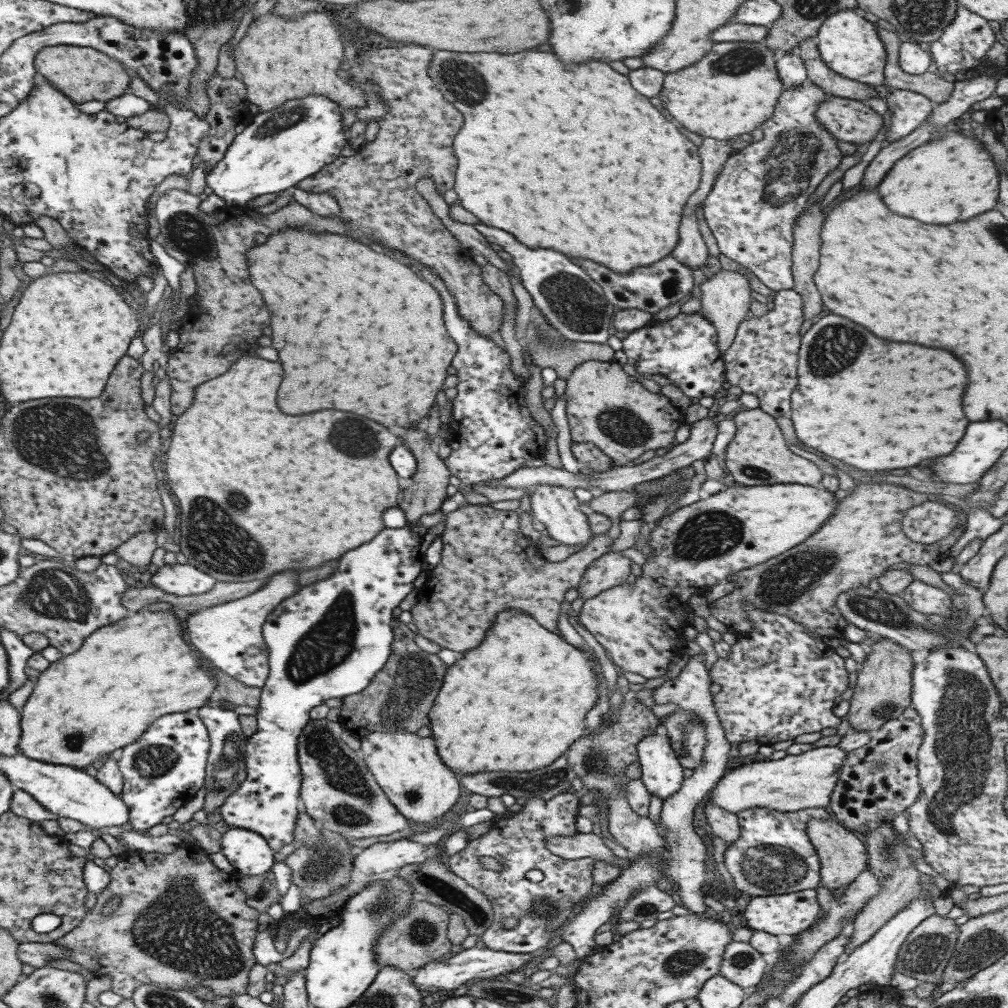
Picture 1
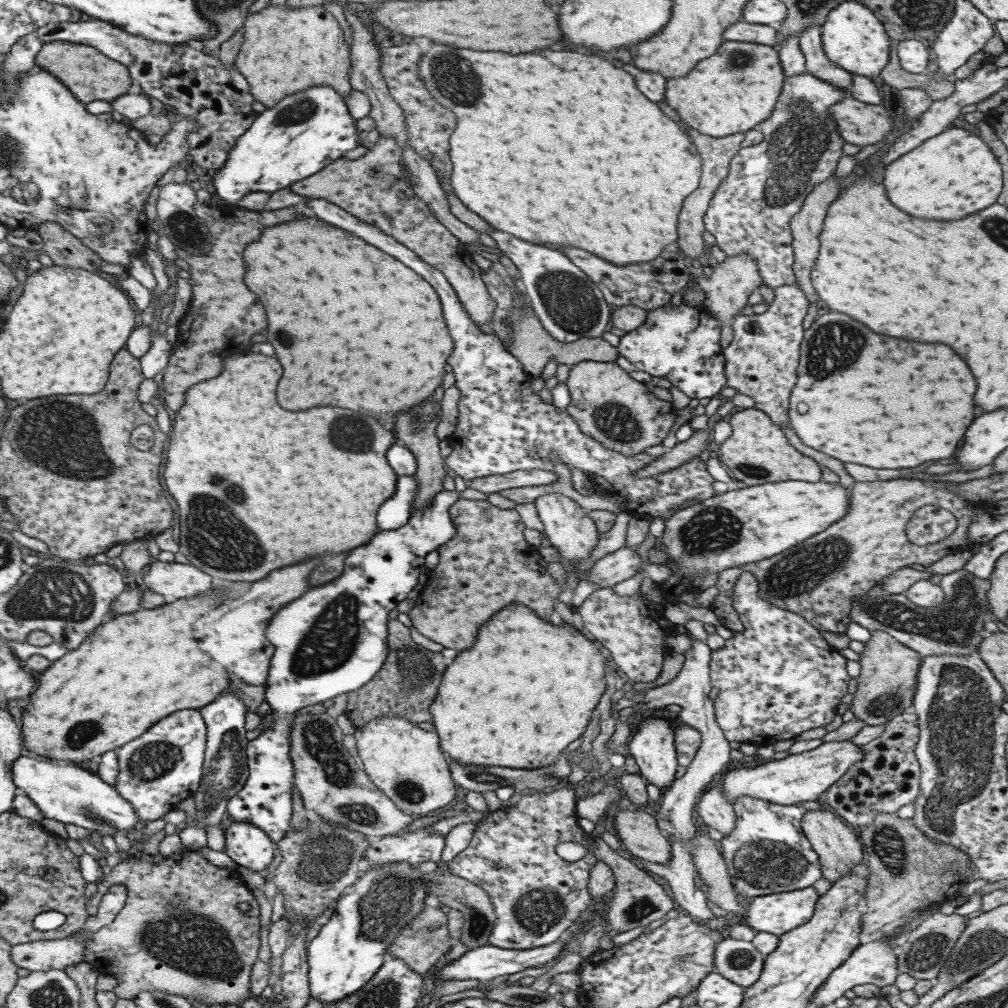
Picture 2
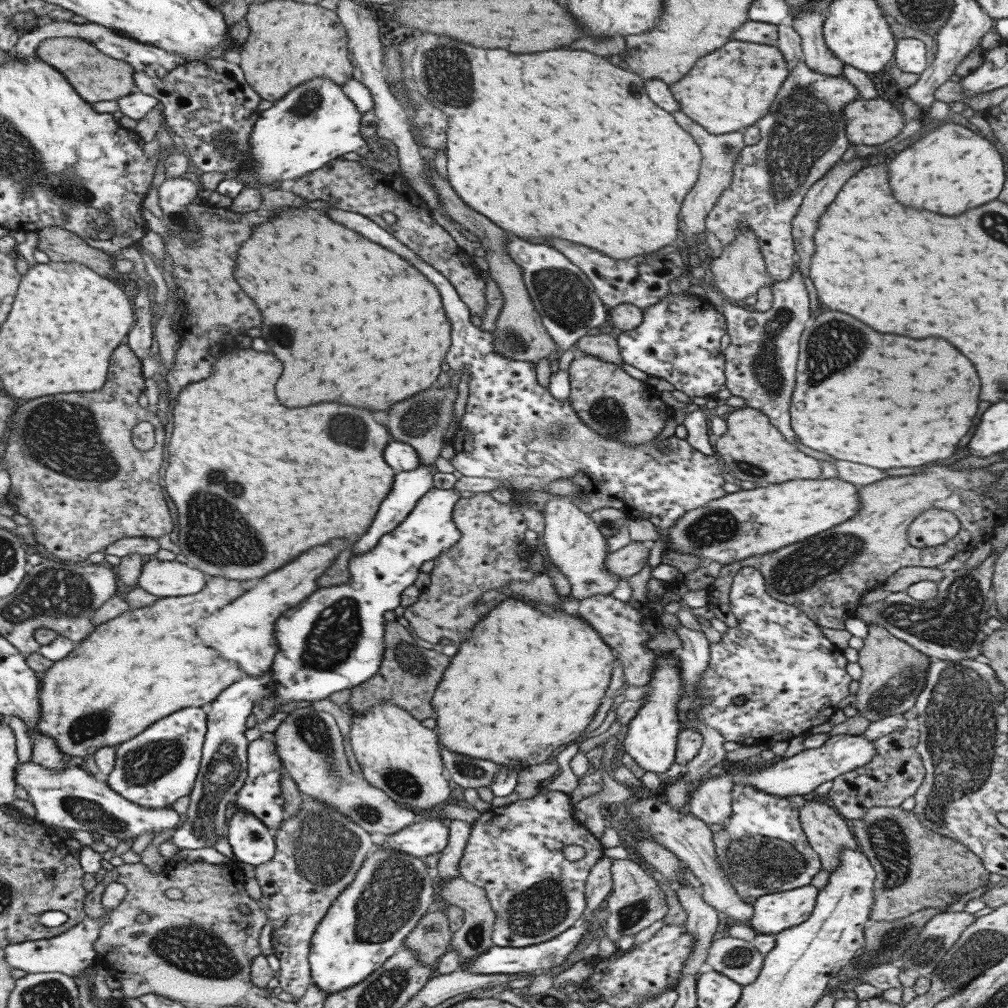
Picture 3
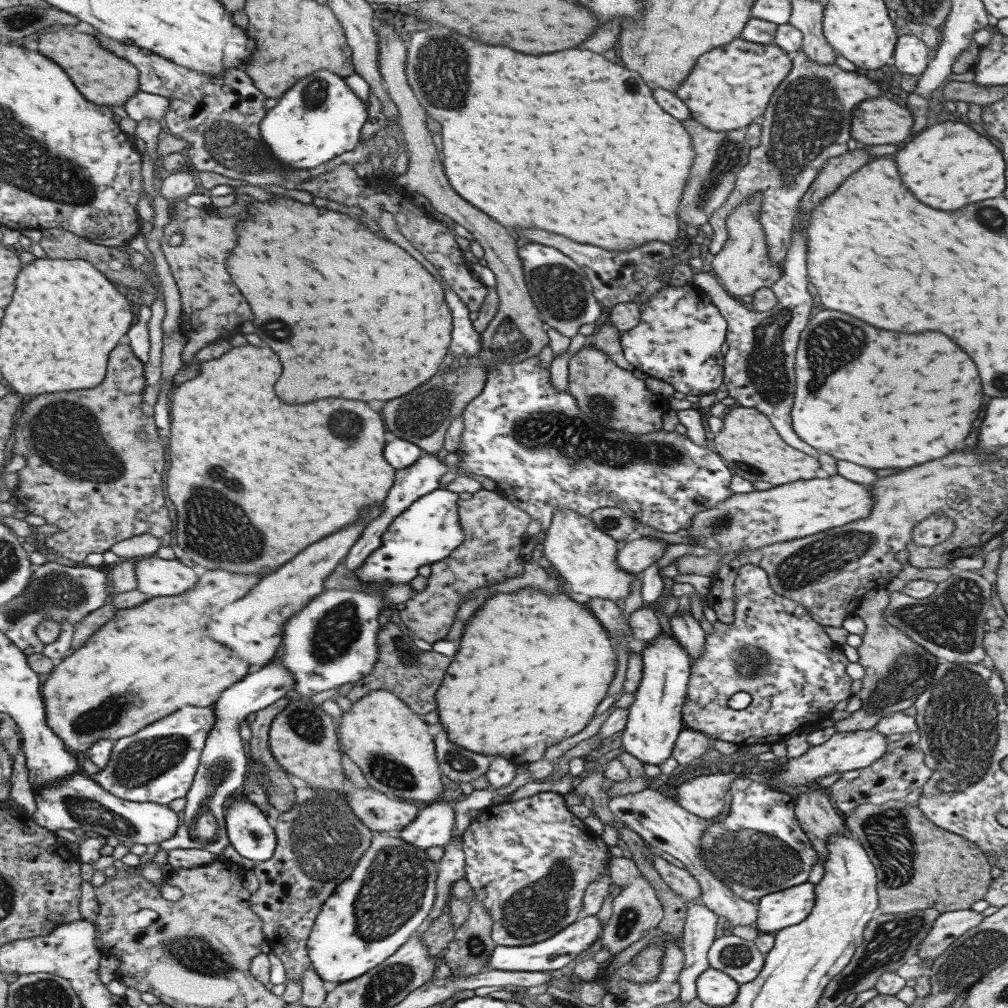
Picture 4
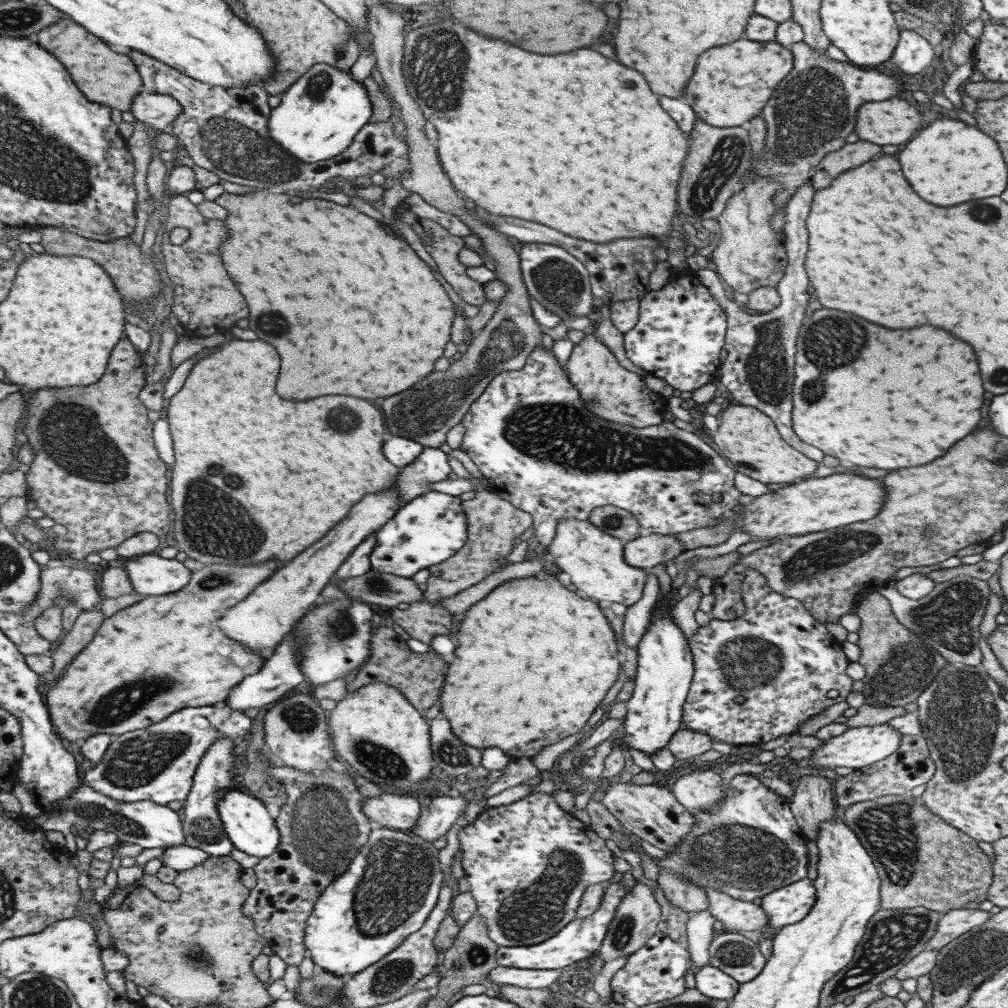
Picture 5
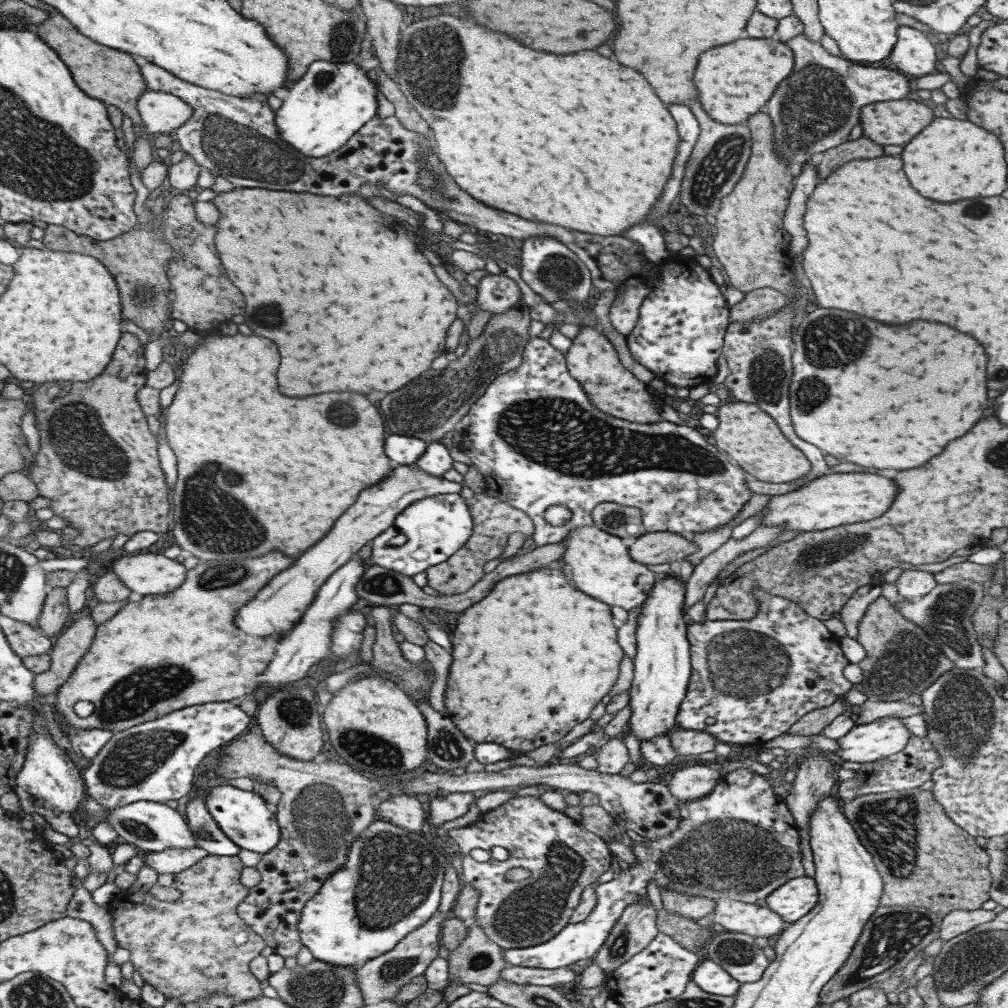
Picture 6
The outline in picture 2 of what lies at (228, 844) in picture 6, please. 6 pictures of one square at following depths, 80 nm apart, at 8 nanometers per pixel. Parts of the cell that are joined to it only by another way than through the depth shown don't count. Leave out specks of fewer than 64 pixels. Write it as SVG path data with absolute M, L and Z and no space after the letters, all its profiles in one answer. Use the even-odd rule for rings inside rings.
M232 692L220 693L216 699L202 706L198 711L206 726L201 782L198 790L192 794L195 802L193 819L188 819L185 828L177 834L181 845L189 850L206 847L205 826L219 827L221 817L225 814L227 801L243 787L248 776L245 765L245 749L248 740L243 724L248 710L241 699Z

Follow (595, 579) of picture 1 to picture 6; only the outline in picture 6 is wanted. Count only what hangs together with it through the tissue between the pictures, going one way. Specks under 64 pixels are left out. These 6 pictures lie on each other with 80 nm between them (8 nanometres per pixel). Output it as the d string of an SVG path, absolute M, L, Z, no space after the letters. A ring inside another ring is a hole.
M667 531L643 533L628 547L629 558L637 564L657 565L681 561L697 551L687 535Z

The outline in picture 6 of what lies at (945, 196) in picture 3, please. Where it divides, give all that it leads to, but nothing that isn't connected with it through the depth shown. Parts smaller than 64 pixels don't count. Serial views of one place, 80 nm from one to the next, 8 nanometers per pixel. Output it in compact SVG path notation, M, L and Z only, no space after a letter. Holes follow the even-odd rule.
M939 113L901 150L903 172L911 186L925 198L953 202L975 196L997 196L1005 190L1005 162L997 136L968 120L953 120Z

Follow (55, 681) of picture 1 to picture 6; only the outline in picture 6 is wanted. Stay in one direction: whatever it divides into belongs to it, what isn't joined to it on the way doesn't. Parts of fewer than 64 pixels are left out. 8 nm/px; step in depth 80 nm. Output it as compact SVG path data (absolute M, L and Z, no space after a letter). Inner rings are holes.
M269 552L259 558L239 560L237 584L233 576L233 560L221 560L221 566L219 562L203 561L201 564L197 563L195 568L186 570L183 584L173 592L147 595L141 597L138 602L125 603L109 620L96 626L94 638L85 654L79 659L69 678L58 688L53 707L59 712L59 720L65 722L68 729L73 728L67 732L69 736L74 734L75 728L78 731L101 729L121 732L136 724L155 720L168 712L191 705L237 701L243 694L254 690L258 685L256 679L273 658L273 646L277 646L281 634L263 636L261 640L245 640L245 636L241 636L241 632L237 632L237 628L233 626L233 616L237 614L237 608L245 604L245 600L251 600L257 594L257 590L261 590L277 572L293 564L293 560L295 558L283 556L281 552ZM79 700L89 700L94 706L92 713L86 717L75 715L73 704Z

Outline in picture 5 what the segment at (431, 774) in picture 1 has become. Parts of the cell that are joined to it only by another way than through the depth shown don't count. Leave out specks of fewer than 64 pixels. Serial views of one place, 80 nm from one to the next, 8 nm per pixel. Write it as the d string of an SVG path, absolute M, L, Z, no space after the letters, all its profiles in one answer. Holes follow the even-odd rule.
M382 682L361 685L358 689L345 693L343 698L336 702L335 707L326 712L326 720L331 735L330 741L334 746L335 752L345 760L347 767L354 771L354 773L377 785L386 793L397 796L417 796L423 794L421 791L417 791L417 786L423 783L423 780L430 779L431 770L435 767L431 756L428 721L423 717L422 712L418 711L395 687Z

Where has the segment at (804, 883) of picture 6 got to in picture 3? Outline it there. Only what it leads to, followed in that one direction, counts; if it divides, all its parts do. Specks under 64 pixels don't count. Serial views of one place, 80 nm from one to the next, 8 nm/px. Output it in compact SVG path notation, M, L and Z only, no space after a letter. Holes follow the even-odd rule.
M805 885L757 897L747 925L761 934L774 934L801 924L814 908L817 889Z

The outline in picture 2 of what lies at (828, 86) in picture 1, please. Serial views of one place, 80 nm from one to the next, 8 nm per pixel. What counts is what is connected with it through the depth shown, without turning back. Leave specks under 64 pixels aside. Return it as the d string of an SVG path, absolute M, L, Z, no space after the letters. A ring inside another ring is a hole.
M809 25L797 34L797 37L804 58L805 72L818 78L817 80L823 80L825 84L831 84L831 86L840 88L849 94L850 74L825 56L820 41L820 26Z

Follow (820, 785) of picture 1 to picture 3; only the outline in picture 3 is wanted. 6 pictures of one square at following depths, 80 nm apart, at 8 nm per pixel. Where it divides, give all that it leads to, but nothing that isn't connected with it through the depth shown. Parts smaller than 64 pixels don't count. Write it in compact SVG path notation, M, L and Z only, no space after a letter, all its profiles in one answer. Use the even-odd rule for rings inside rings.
M838 734L828 739L817 748L803 749L799 753L781 758L769 768L755 771L755 774L743 772L731 777L733 786L751 786L759 792L787 798L787 796L801 796L811 794L821 783L845 775L853 769L859 769L869 763L876 750L872 741L861 735Z

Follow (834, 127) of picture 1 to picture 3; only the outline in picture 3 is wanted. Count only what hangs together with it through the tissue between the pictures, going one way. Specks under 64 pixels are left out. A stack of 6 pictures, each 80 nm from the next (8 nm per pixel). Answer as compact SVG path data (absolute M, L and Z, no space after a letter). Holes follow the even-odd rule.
M878 96L869 100L855 99L844 106L842 115L847 140L853 145L883 144L895 138L905 122L901 110Z

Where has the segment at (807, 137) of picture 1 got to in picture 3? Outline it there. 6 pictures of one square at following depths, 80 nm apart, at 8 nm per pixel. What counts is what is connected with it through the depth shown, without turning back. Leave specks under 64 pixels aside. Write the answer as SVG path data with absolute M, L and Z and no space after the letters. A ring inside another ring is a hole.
M797 61L781 83L765 116L755 124L760 132L760 139L757 144L742 148L732 166L731 184L721 193L705 217L705 230L712 232L722 245L729 244L734 239L739 227L751 229L757 237L767 272L774 278L774 282L787 280L791 276L795 251L790 222L797 214L803 195L841 158L850 144L845 134L842 110L846 104L858 98L858 90L845 79L843 75L834 77L815 72L807 68L804 61Z

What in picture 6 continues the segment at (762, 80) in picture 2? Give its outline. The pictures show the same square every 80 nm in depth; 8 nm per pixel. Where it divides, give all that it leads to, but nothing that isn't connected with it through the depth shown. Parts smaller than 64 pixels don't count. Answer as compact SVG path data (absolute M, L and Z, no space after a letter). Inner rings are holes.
M742 36L734 40L733 44L725 44L719 48L709 48L699 56L697 70L693 74L693 84L697 88L697 102L705 108L707 116L721 124L743 124L749 115L764 108L763 104L769 100L775 87L787 78L793 68L794 58L792 50L774 37L754 39Z

